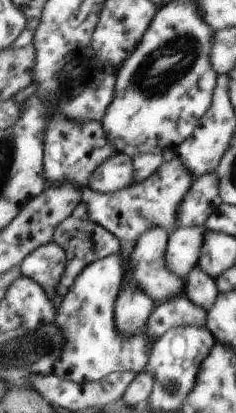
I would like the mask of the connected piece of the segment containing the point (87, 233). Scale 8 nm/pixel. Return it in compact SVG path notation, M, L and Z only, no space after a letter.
M83 201L77 205L77 208L75 208L69 218L66 218L65 222L57 226L53 240L63 248L67 257L65 272L62 274L56 290L58 292L58 302L67 294L77 275L80 275L88 264L121 250L120 241L115 235L88 219L88 208Z

